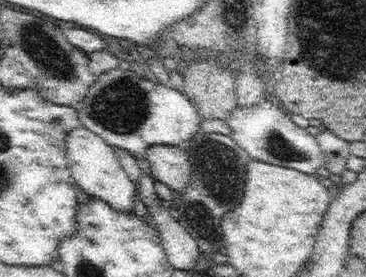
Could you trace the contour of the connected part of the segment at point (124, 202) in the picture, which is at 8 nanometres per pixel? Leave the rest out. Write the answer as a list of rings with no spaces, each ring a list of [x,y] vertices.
[[[83,125],[77,126],[75,130],[69,132],[67,138],[67,166],[71,170],[73,178],[83,192],[92,198],[98,198],[113,207],[113,210],[119,212],[131,212],[135,204],[136,184],[133,184],[115,152],[113,147],[109,146],[100,136],[87,130]]]

